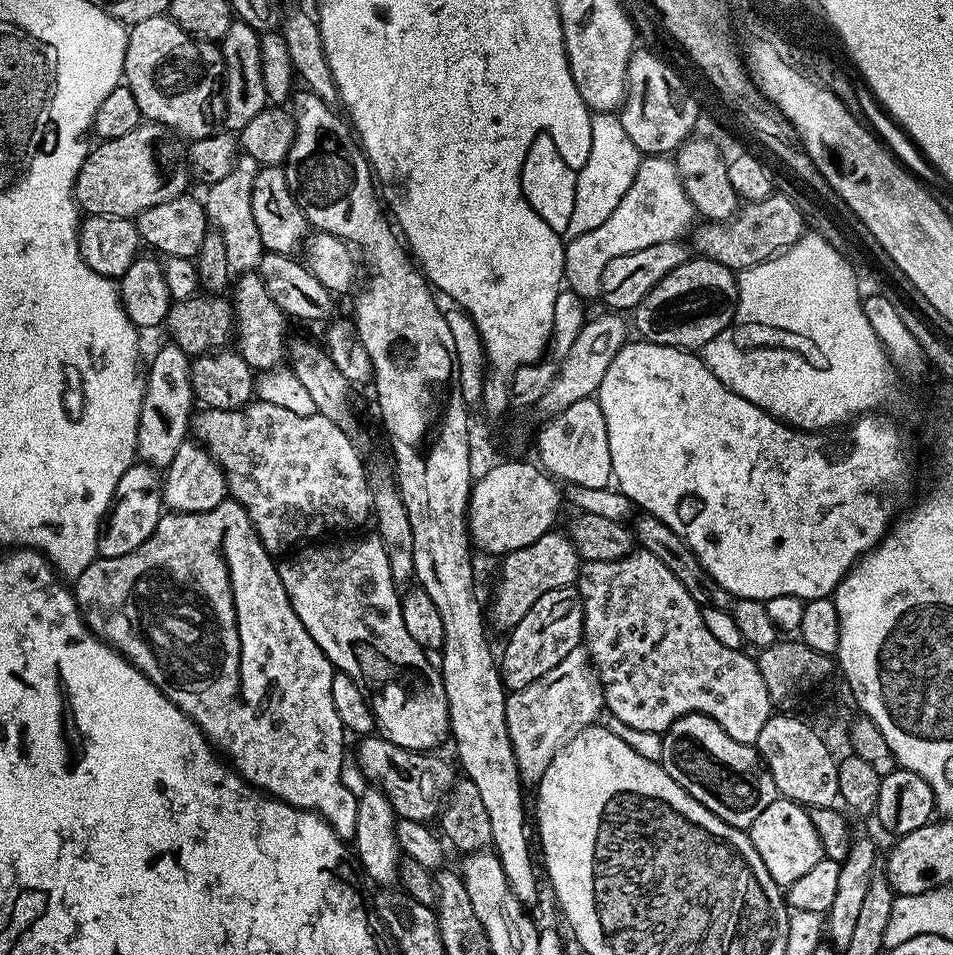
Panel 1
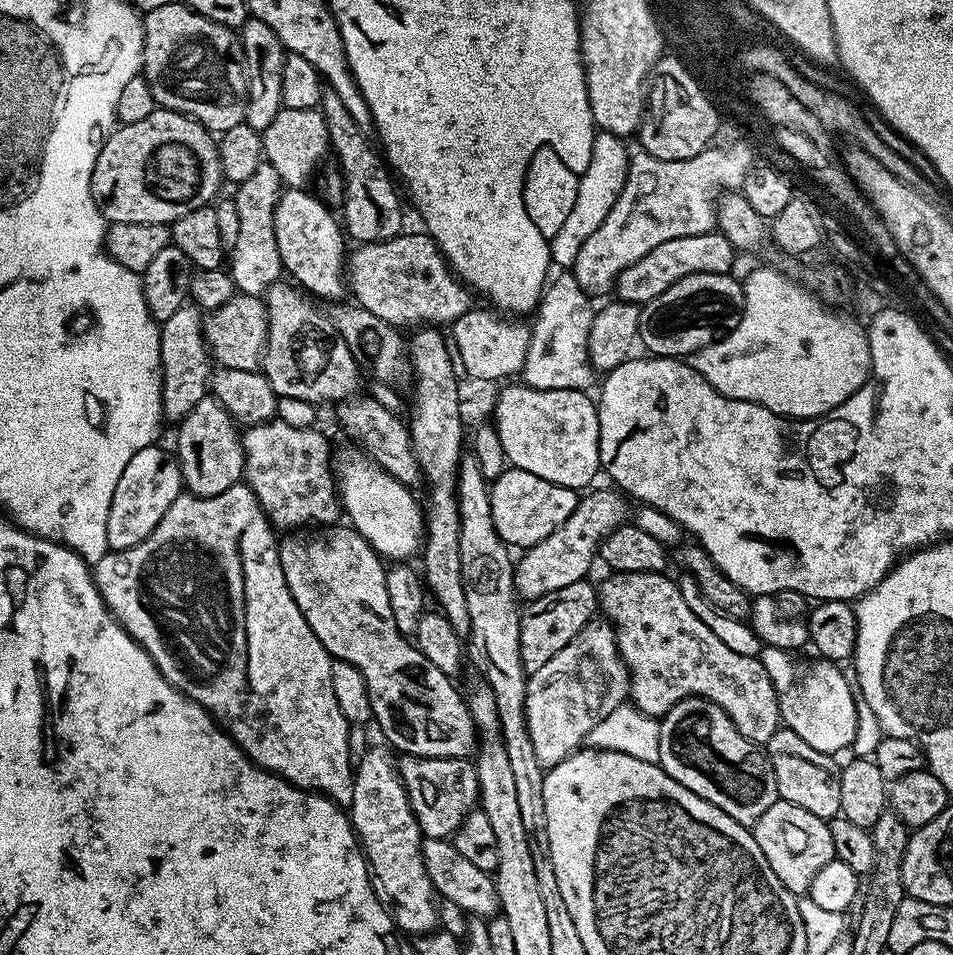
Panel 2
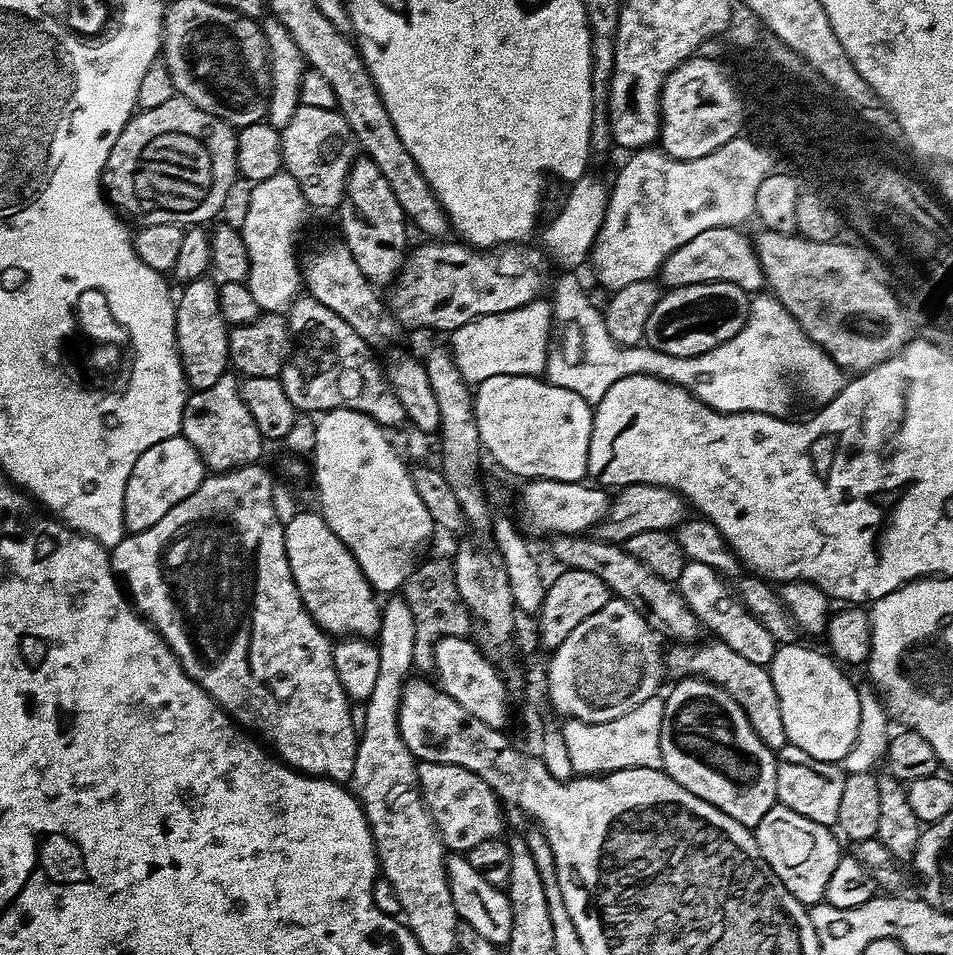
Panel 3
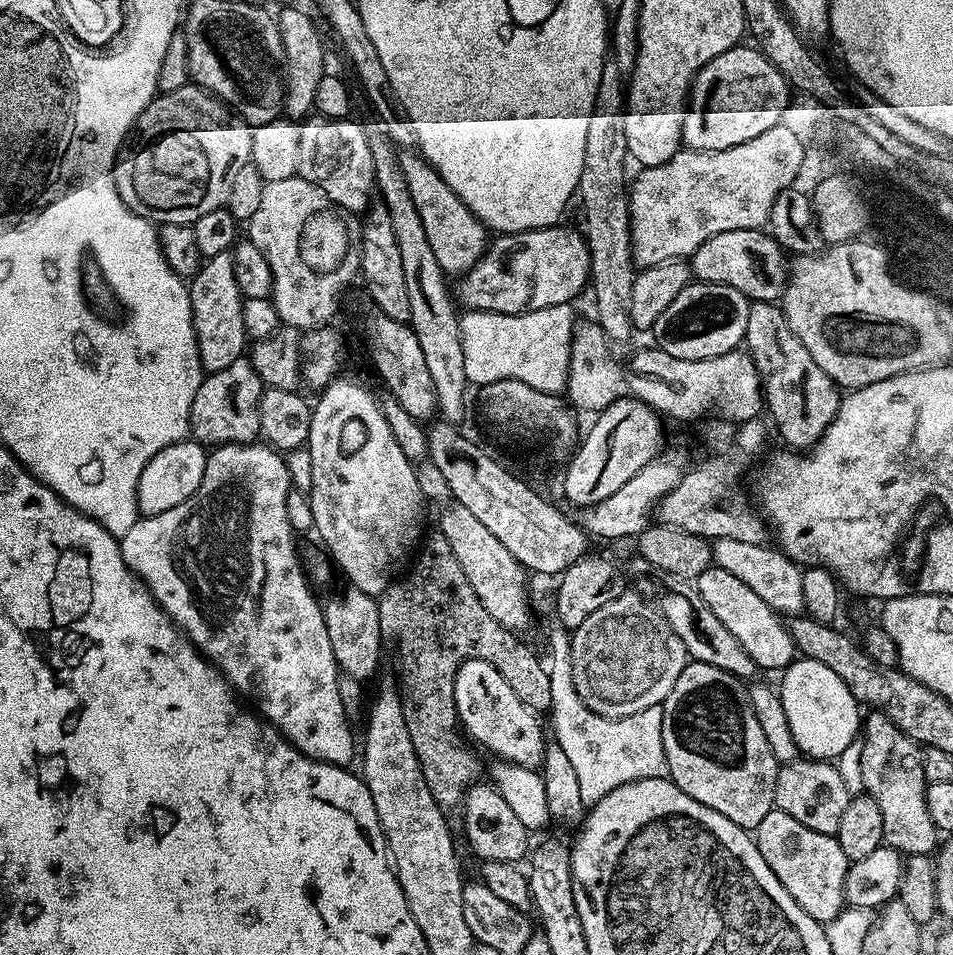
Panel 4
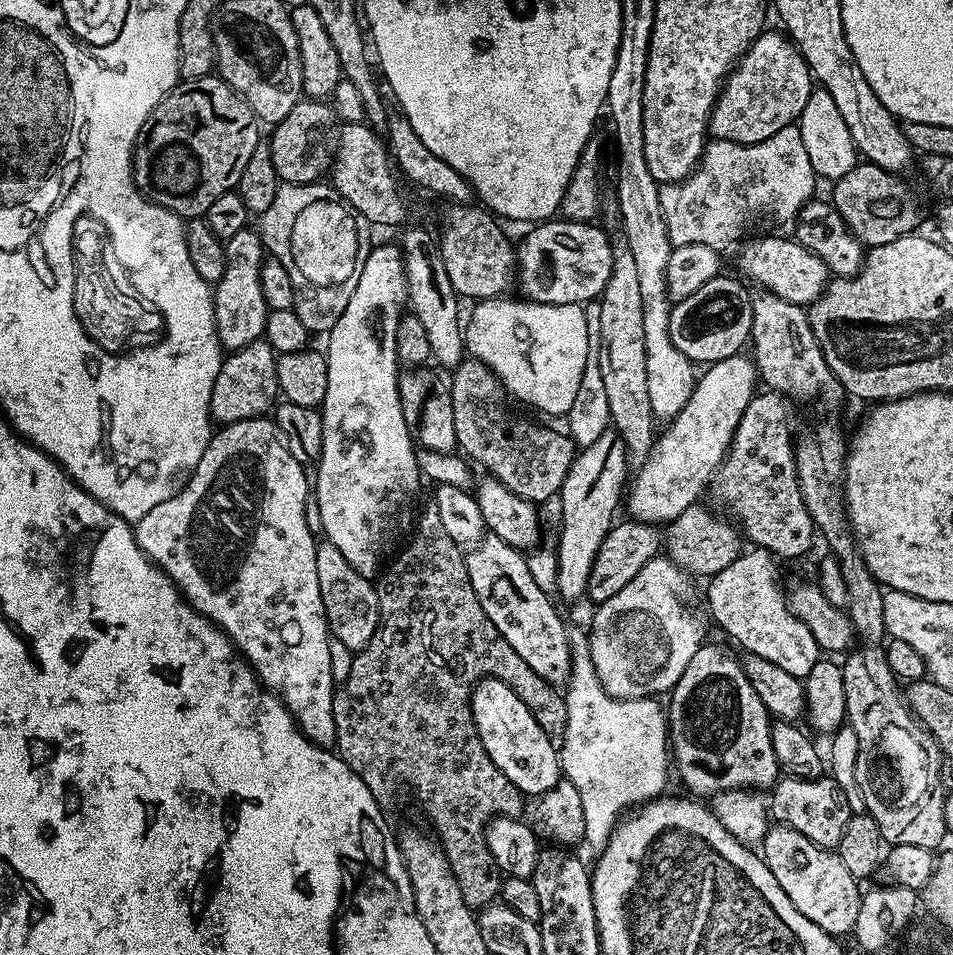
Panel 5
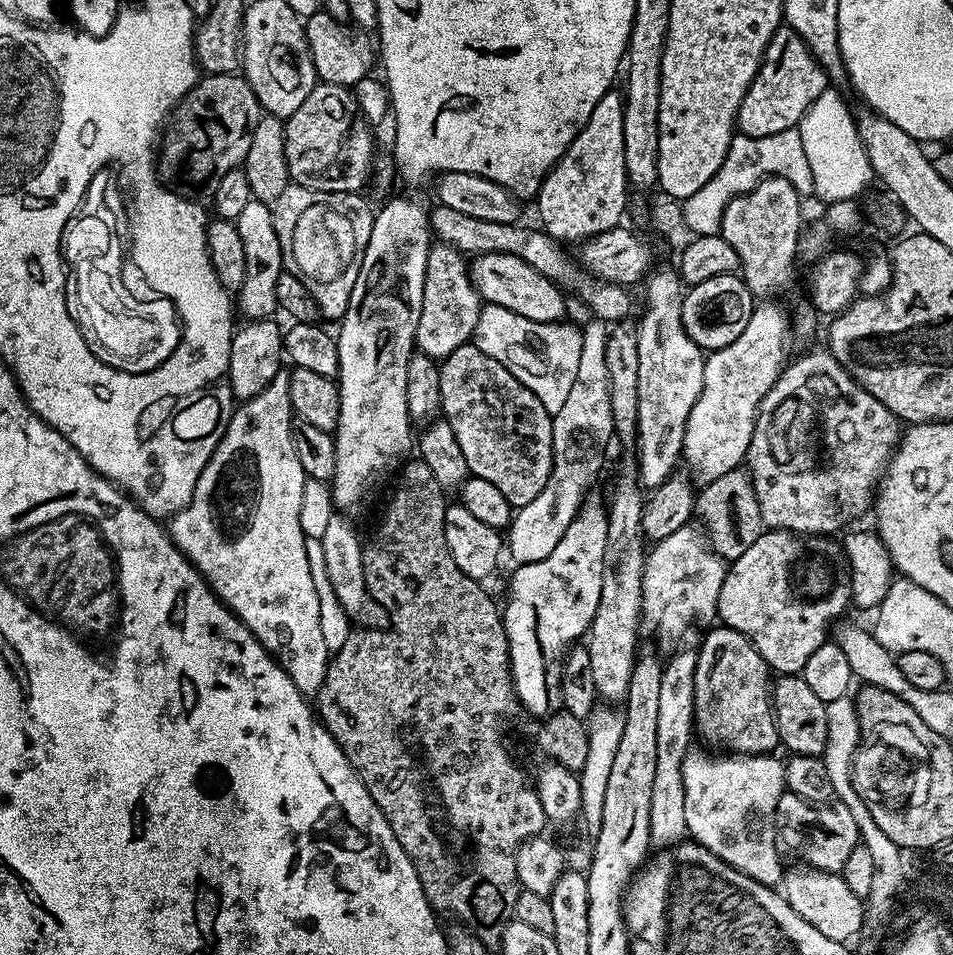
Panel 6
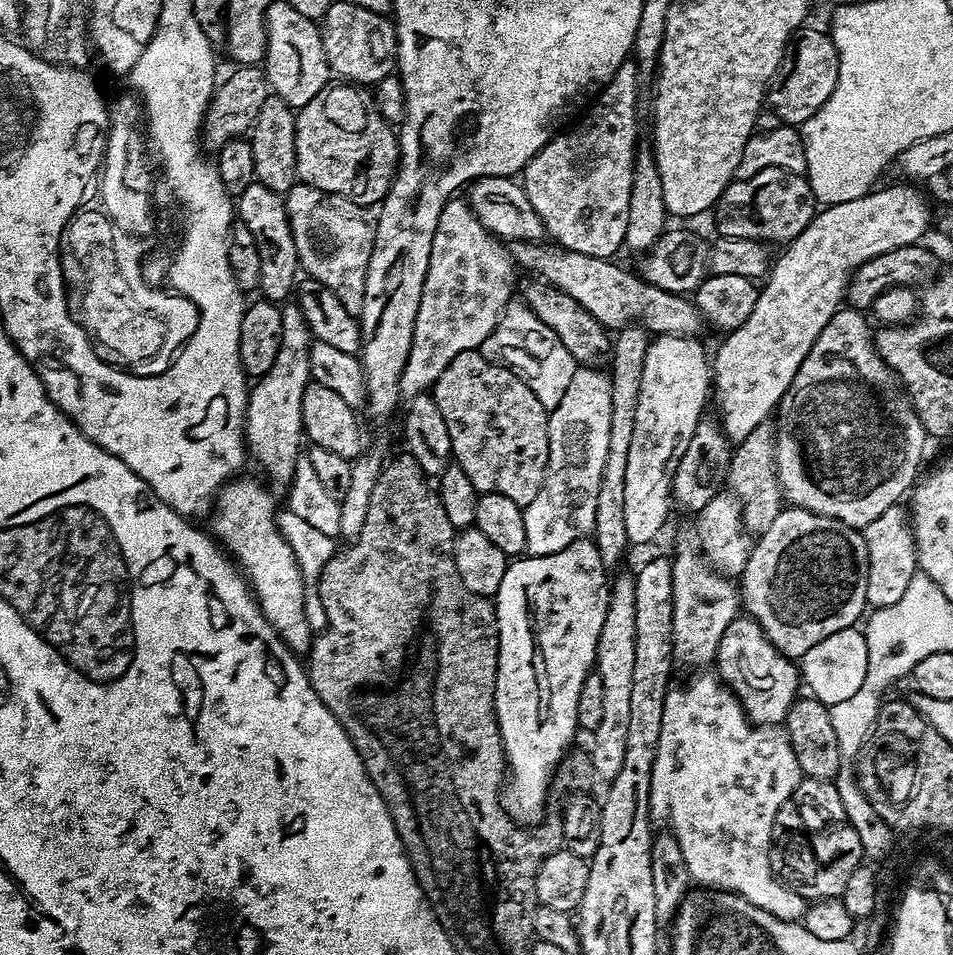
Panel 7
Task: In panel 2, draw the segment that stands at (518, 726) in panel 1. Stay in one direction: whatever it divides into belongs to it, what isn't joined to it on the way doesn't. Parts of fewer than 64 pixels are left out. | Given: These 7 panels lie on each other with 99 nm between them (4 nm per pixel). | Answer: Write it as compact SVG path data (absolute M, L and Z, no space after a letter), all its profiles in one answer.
M593 619L542 670L529 675L524 703L526 726L541 768L558 766L558 762L577 751L592 728L629 696L630 677L616 645L616 629L603 619Z

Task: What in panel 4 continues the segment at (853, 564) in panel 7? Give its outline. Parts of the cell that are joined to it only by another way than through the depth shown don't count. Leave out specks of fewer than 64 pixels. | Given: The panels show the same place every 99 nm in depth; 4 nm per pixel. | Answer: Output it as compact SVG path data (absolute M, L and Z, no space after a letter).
M709 566L706 570L702 570L700 576L696 577L694 587L696 593L702 598L702 602L706 602L706 606L710 606L710 611L722 621L722 626L726 626L726 630L730 630L730 634L734 634L734 638L742 642L742 650L750 654L757 669L783 670L797 659L796 643L792 641L787 623L775 610L766 606L766 602L762 602L762 598L758 598L758 594L754 594L754 590L746 586L746 582L734 578L734 574L726 570Z

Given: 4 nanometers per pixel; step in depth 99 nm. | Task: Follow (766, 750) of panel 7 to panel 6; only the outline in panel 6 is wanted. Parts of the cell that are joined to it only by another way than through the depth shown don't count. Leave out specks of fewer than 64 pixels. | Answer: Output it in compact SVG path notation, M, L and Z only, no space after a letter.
M689 751L688 757L684 760L682 766L682 782L684 783L684 797L686 798L686 826L688 827L687 835L695 843L701 844L706 850L710 850L719 860L727 862L731 868L737 868L739 872L744 872L750 878L754 878L760 884L776 886L782 880L782 867L780 868L780 856L776 853L778 849L778 829L776 827L776 807L778 798L782 798L785 792L784 786L784 765L785 761L775 760L772 754L720 754L724 756L707 756L704 752Z

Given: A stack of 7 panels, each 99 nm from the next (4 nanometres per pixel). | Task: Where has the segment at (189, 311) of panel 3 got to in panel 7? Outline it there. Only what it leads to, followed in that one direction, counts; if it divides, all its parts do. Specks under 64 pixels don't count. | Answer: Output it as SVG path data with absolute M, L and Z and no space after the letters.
M253 182L246 186L246 190L242 190L238 198L238 220L239 223L250 226L250 234L254 234L254 242L258 242L258 259L262 262L259 295L273 302L287 301L298 283L301 266L298 246L294 246L294 234L290 230L284 196Z

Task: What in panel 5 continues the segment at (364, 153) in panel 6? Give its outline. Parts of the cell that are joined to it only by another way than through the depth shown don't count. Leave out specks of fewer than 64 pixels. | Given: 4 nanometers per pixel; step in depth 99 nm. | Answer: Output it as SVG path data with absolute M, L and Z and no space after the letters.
M301 98L271 129L272 140L267 141L270 158L274 162L274 170L281 181L286 184L314 184L321 179L320 176L333 166L334 148L328 145L328 131L334 125L334 112L324 100Z

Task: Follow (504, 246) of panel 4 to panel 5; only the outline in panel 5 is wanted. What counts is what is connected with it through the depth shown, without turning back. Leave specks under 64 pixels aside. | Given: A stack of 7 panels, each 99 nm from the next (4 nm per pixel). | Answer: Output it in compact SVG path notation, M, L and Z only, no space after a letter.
M553 218L529 228L532 229L525 234L524 241L516 248L518 288L520 284L521 290L525 292L521 293L533 304L583 306L592 301L599 301L602 290L606 290L606 282L610 280L612 269L612 240L609 233L599 223L567 218Z

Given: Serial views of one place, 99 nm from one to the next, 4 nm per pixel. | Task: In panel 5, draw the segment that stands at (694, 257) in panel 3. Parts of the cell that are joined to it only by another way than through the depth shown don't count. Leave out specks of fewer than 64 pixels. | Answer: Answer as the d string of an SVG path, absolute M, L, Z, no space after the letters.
M756 236L753 240L746 240L739 245L736 268L745 281L753 280L757 289L778 294L778 298L786 298L786 302L810 306L828 287L830 273L822 258L806 250L806 246L799 244L795 238L783 240L780 236Z

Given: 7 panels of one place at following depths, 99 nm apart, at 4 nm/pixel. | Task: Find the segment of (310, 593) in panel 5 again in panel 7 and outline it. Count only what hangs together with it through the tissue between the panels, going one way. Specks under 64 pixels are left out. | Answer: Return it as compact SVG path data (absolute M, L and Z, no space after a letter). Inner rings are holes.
M288 302L280 308L282 318L282 338L278 346L278 354L274 354L274 366L265 376L259 377L251 385L248 393L248 405L244 407L244 442L247 451L268 471L268 476L276 484L291 485L297 468L297 463L302 456L300 440L304 436L304 423L302 422L302 394L312 380L310 370L310 350L308 347L314 339L312 331L308 328L306 318L302 318L302 310L295 302ZM252 476L233 478L216 494L210 513L210 532L229 553L248 581L262 614L274 626L291 652L304 654L311 649L314 631L304 617L304 582L294 550L276 525L276 496Z

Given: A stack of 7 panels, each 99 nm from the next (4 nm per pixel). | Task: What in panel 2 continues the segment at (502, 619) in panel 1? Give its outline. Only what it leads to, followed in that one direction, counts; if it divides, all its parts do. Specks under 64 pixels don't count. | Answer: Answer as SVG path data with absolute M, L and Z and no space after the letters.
M611 487L595 488L585 491L579 497L574 514L570 514L570 518L566 518L566 522L562 522L562 526L558 526L554 534L542 538L542 542L538 542L521 555L524 556L521 560L519 557L515 561L517 597L531 602L554 590L562 590L562 586L570 586L570 582L585 579L589 575L587 572L592 568L592 559L594 561L597 559L600 543L615 528L621 528L623 524L629 523L629 501Z

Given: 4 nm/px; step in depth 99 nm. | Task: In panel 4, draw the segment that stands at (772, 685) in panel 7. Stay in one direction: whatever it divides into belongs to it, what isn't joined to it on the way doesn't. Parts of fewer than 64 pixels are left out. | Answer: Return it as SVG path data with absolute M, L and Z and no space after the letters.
M692 660L664 699L662 744L668 776L690 798L718 810L739 828L754 830L774 811L778 765L758 726L748 688L718 666Z

